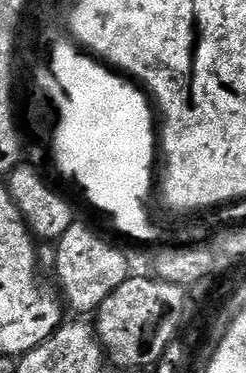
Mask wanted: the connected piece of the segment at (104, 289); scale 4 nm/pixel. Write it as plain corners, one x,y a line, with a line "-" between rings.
75,220
67,232
55,243
57,255
53,258
53,266
57,269
56,289
63,299
64,305
74,310
74,315
89,316
100,310
103,300
119,288
131,276
129,258
117,246
112,246
105,238
100,238
87,223

